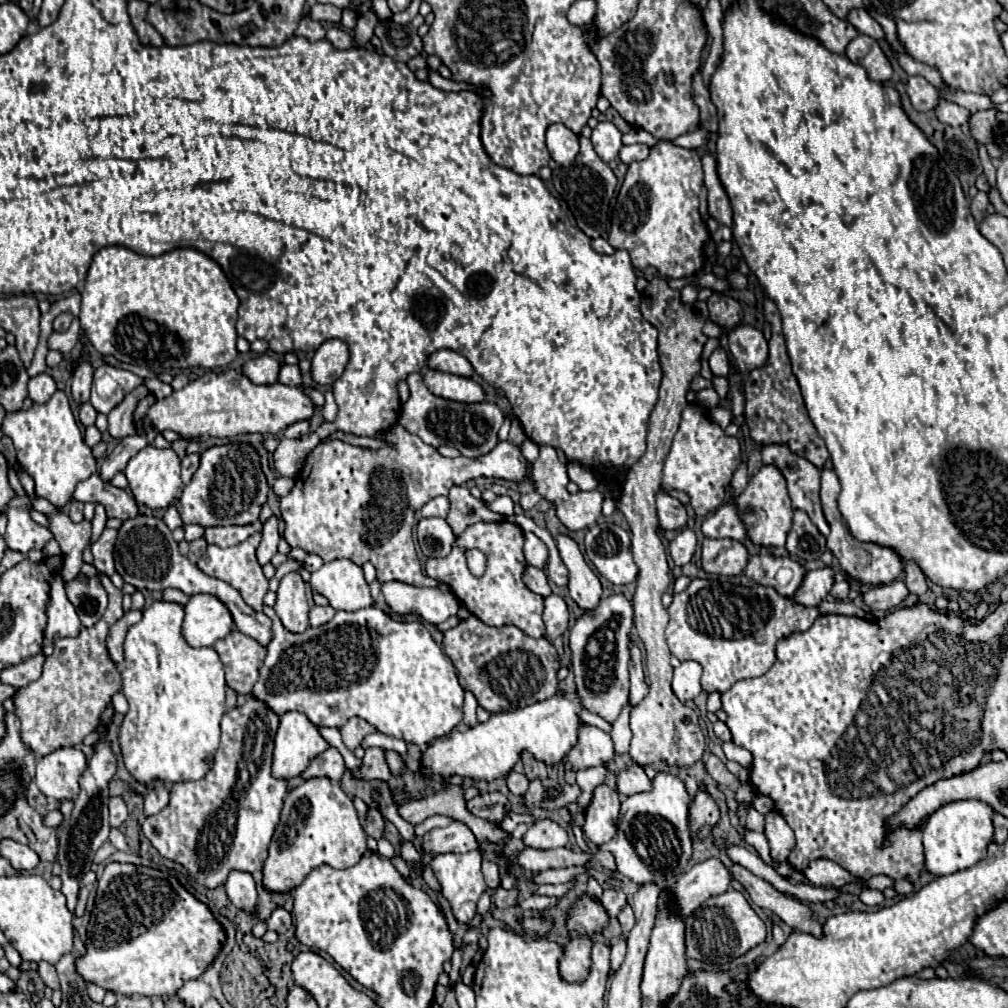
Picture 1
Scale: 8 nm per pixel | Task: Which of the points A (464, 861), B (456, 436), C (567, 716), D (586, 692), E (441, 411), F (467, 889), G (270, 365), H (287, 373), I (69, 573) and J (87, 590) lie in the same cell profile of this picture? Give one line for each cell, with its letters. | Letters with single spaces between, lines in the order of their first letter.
A F
B E
C
D
G
H
I
J

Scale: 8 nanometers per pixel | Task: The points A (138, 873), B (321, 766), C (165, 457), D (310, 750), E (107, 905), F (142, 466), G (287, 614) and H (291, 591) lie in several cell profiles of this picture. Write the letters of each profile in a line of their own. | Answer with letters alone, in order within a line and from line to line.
A E
B
C F
D
G H

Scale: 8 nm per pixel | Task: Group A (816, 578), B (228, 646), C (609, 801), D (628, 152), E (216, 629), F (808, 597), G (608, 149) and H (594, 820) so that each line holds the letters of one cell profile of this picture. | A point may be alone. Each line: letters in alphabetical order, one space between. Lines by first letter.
A F
B
C H
D
E
G

